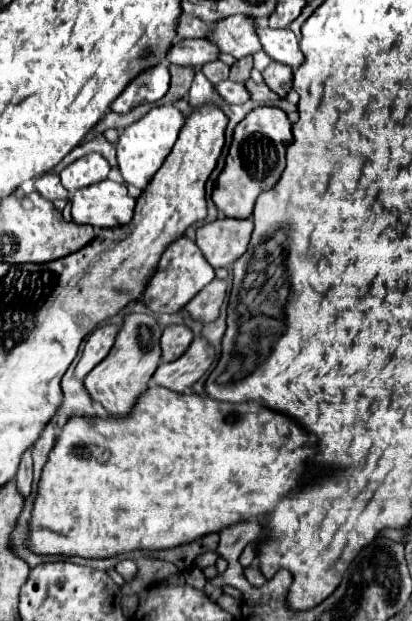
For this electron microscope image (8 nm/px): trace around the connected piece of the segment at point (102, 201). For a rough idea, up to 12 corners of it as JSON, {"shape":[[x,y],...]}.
{"shape":[[113,180],[71,198],[73,222],[127,224],[135,200]]}

